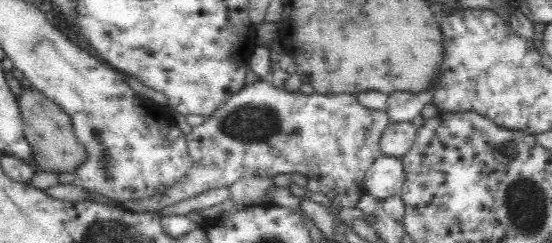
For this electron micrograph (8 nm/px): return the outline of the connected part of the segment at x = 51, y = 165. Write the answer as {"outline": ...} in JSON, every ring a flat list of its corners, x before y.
{"outline":[[23,88,17,96,17,103,22,115,23,133,30,143,35,164,42,171,54,173,70,172,75,170,86,160,86,149,76,138,70,117,54,104,43,92]]}

